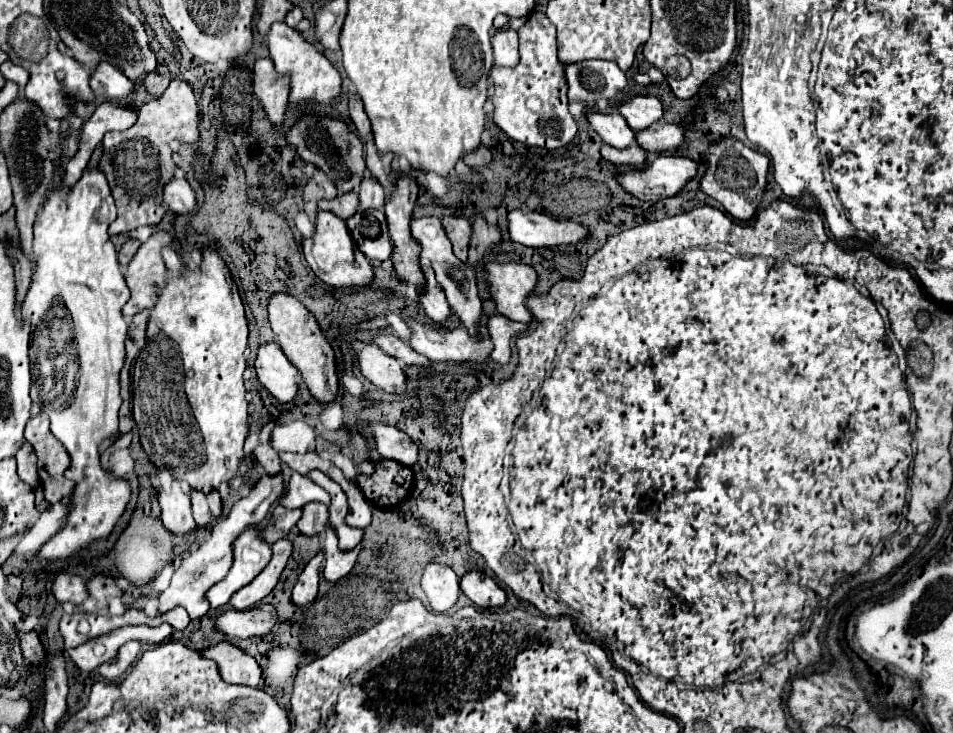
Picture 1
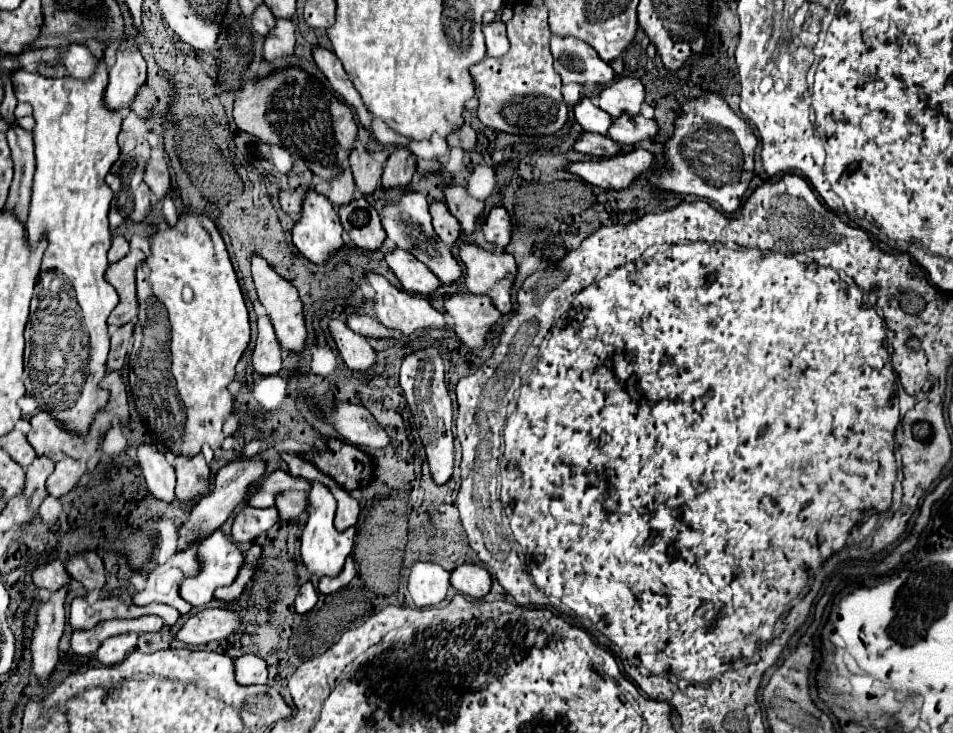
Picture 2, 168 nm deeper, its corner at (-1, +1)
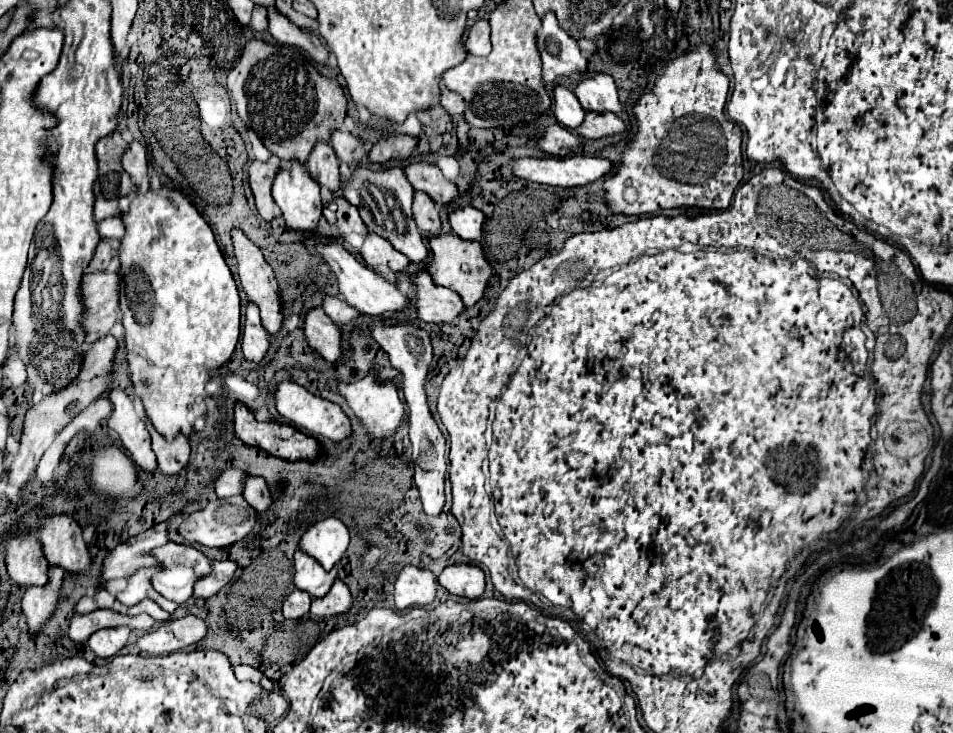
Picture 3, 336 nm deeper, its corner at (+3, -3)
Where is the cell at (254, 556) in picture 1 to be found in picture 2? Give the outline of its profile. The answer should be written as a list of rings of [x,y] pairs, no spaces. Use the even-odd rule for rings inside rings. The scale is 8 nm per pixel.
[[[213,531],[199,547],[199,557],[201,557],[201,573],[197,577],[191,577],[191,579],[185,579],[181,583],[181,597],[185,601],[189,601],[193,607],[203,607],[207,605],[209,601],[213,601],[213,593],[215,589],[219,587],[225,587],[225,585],[231,585],[237,577],[237,573],[241,571],[241,565],[245,563],[245,553],[239,551],[239,547],[235,543],[231,543],[231,539],[221,531]]]

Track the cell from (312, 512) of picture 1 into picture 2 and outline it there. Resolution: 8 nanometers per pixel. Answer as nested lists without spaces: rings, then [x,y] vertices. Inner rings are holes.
[[[287,491],[277,497],[277,509],[283,521],[297,521],[307,511],[307,493],[305,491]]]

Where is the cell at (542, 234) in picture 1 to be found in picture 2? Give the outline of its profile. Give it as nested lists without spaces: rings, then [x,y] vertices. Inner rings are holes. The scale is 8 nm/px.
[[[505,207],[491,209],[487,221],[481,227],[481,231],[485,235],[485,241],[487,243],[497,243],[501,247],[509,245],[509,241],[513,237],[513,229],[515,229],[515,221]]]

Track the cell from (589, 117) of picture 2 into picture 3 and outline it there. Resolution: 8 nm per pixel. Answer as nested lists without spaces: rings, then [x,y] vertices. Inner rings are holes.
[[[555,85],[553,87],[553,115],[563,127],[573,131],[583,123],[585,111],[581,109],[577,97],[567,87]]]

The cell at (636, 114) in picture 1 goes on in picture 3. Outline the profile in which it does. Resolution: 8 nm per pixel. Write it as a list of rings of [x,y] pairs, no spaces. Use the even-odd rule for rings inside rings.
[[[597,73],[593,77],[583,77],[573,87],[575,97],[581,101],[585,111],[611,111],[621,113],[623,105],[617,97],[617,87],[607,73]]]

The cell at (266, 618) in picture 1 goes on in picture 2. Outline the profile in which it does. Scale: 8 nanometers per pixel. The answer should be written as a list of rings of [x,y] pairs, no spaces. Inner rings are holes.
[[[203,609],[189,617],[177,633],[179,641],[189,645],[205,645],[211,641],[227,639],[241,629],[241,615],[235,609]]]

